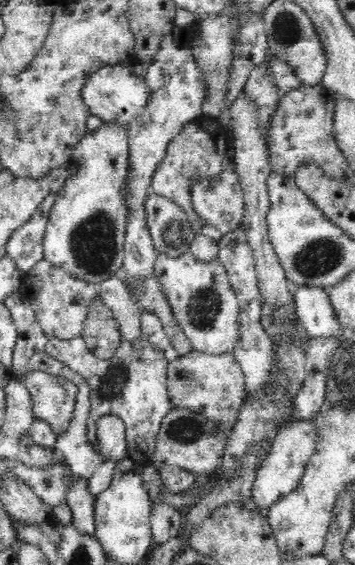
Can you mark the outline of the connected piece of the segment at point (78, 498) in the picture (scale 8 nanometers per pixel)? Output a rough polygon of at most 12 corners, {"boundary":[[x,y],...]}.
{"boundary":[[77,477],[67,496],[74,526],[96,537],[97,495]]}

